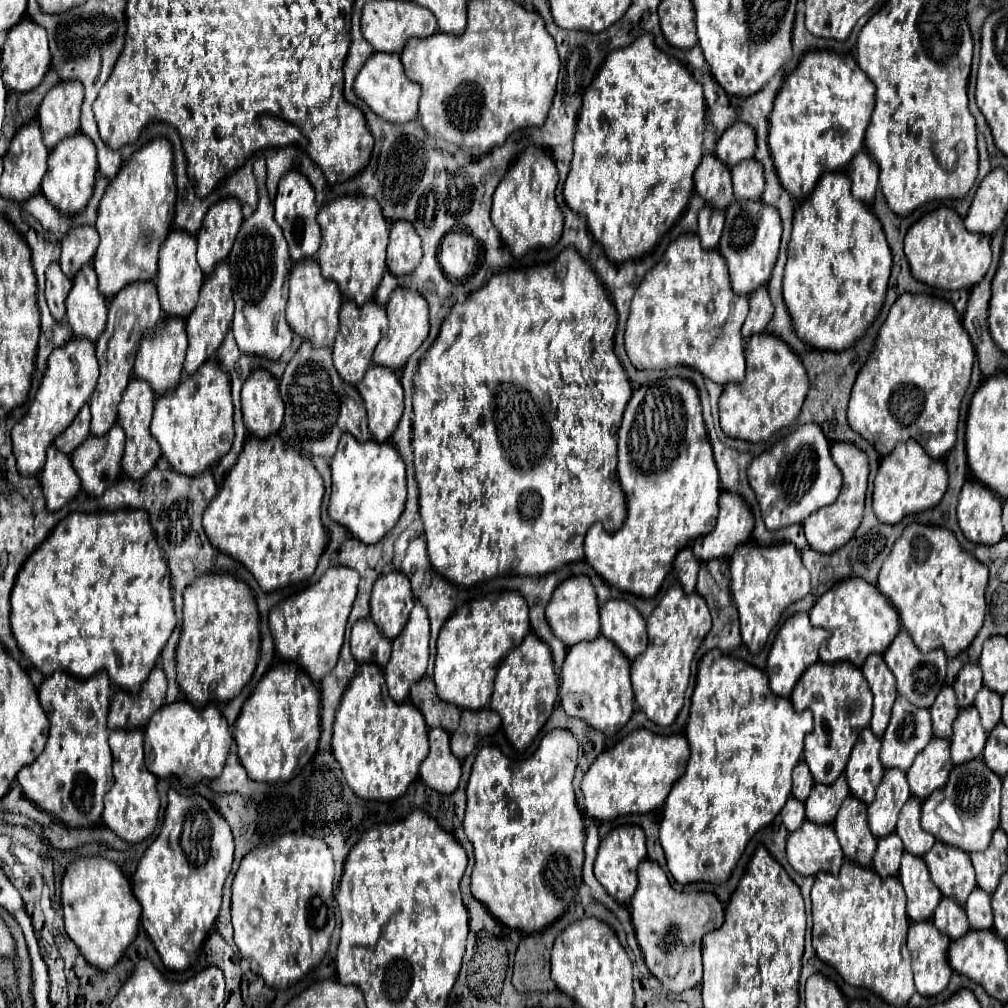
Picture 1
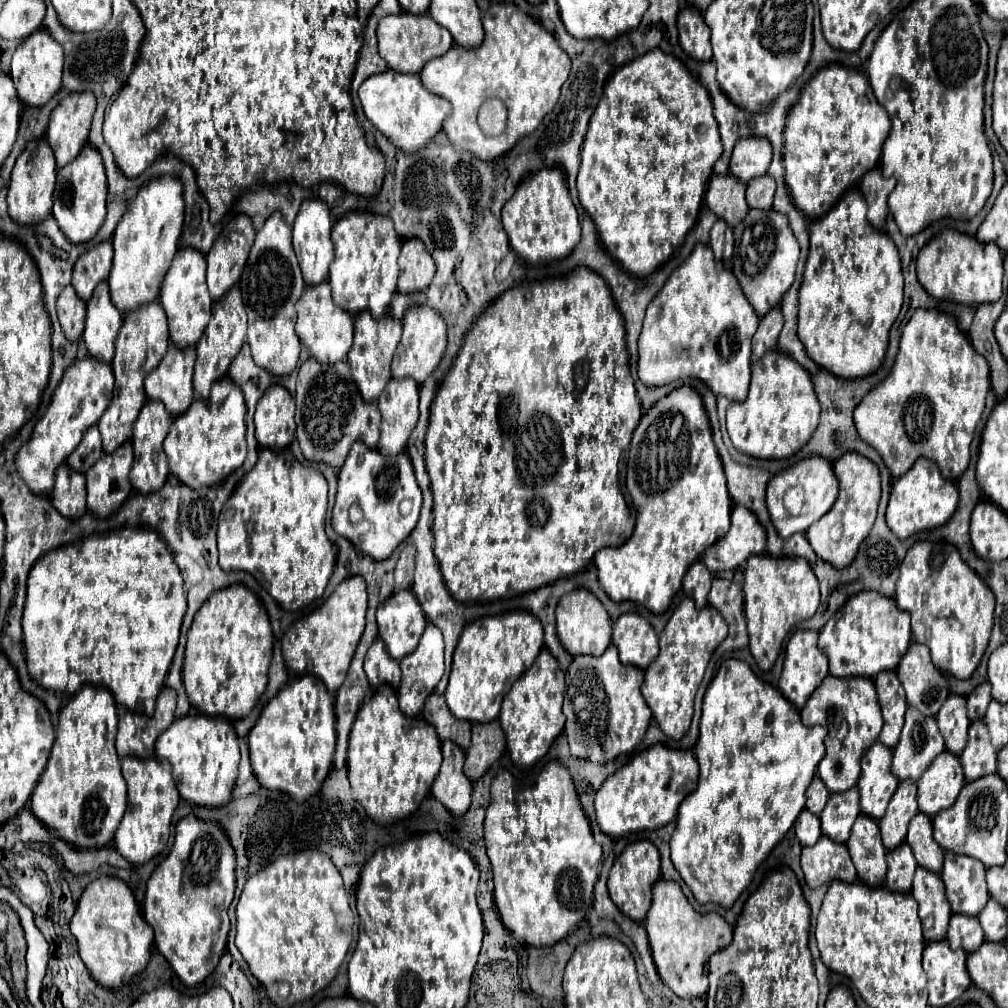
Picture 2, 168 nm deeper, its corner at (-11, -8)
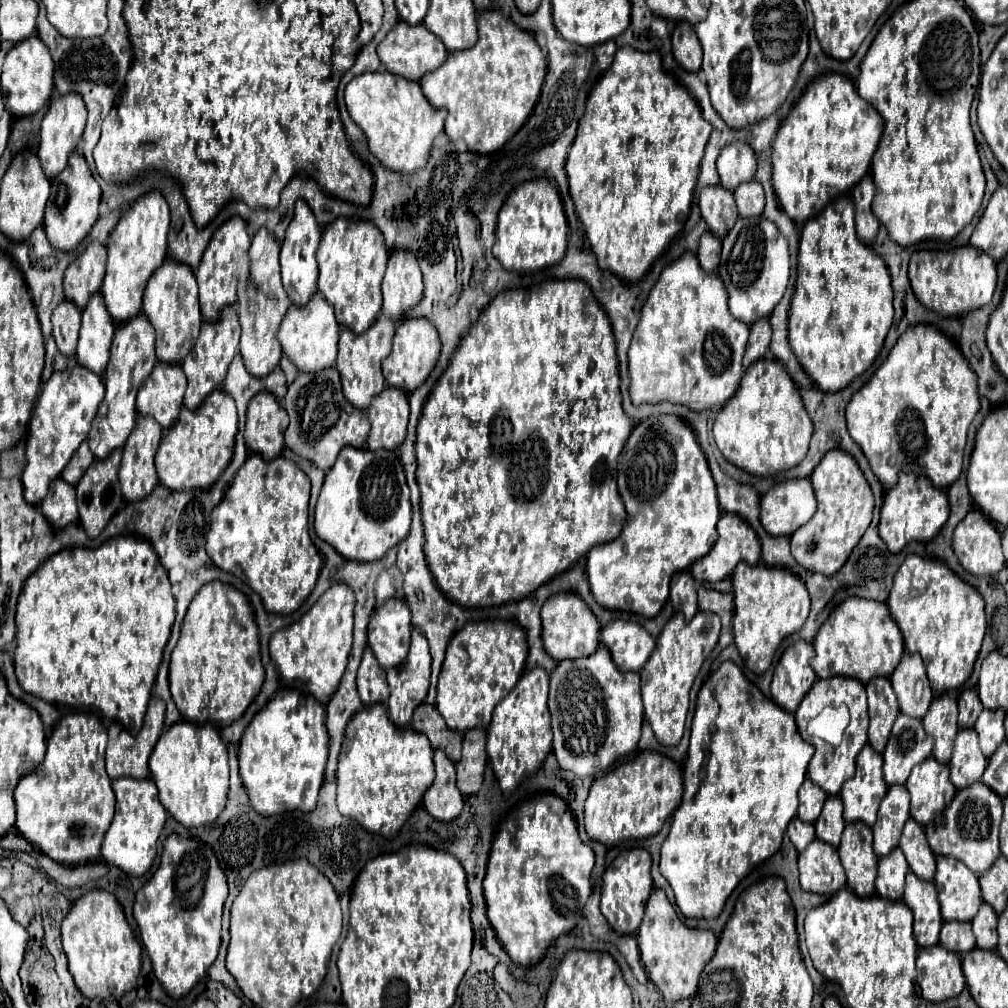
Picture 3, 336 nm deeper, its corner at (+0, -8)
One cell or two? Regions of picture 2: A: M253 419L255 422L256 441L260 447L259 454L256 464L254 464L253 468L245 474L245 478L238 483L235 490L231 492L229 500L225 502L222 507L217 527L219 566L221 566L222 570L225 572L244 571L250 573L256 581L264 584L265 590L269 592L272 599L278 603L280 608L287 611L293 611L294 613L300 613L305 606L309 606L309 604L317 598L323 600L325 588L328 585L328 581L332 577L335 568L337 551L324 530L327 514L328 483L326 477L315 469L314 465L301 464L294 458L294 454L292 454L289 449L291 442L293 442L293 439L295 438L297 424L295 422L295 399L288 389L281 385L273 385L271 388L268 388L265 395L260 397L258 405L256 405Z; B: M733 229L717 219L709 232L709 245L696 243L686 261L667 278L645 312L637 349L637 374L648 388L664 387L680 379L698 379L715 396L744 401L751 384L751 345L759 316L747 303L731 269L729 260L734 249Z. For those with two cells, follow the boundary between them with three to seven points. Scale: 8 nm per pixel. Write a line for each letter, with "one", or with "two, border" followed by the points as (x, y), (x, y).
A: two, border (288, 447), (279, 450), (272, 450), (262, 446), (260, 448)
B: two, border (709, 245), (713, 257), (727, 265)

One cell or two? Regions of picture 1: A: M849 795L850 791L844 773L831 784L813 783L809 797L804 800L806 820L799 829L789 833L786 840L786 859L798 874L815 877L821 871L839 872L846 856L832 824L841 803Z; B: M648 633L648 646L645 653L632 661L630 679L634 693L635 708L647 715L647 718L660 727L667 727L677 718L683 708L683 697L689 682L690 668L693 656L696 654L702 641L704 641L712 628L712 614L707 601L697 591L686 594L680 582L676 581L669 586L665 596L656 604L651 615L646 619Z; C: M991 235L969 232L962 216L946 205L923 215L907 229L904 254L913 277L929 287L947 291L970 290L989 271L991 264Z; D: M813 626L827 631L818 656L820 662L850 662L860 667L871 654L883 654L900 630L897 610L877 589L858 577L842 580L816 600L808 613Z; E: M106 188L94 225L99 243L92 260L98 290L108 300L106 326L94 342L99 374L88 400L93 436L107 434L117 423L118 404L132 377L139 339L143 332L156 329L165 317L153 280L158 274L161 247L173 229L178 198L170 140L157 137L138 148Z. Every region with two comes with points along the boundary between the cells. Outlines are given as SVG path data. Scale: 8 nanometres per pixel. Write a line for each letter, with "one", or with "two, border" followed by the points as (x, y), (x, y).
A: two, border (806, 820), (810, 819), (816, 823), (829, 823), (831, 825)
B: one
C: one
D: one
E: two, border (152, 280), (131, 281), (108, 300)

